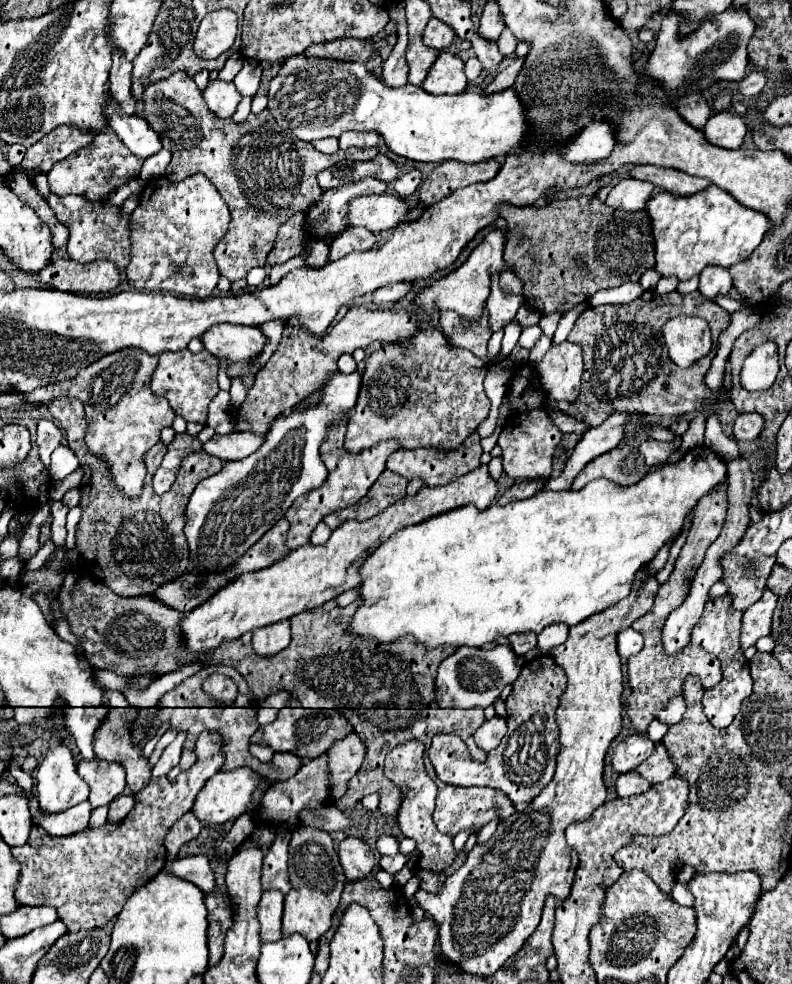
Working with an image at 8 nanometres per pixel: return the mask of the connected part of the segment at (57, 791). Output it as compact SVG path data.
M54 734L52 742L50 742L50 752L38 766L36 800L38 800L40 810L46 814L56 814L56 812L62 812L66 808L72 808L72 806L88 800L88 784L84 784L84 780L80 780L80 776L76 772L76 762L74 762L70 750L60 742L58 734Z

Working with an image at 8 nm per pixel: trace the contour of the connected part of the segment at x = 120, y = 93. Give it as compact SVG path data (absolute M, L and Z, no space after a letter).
M114 50L112 56L112 70L110 70L110 94L120 102L122 110L128 114L134 114L136 110L136 100L132 100L130 94L130 72L132 72L132 64L126 60L124 50Z

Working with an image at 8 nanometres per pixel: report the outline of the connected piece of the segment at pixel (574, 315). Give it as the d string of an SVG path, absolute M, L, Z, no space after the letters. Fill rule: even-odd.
M587 301L581 302L572 310L564 313L552 339L553 344L559 344L567 340L567 337L574 326L574 323L576 322L578 317L582 314L582 312L586 310L588 305L589 303Z

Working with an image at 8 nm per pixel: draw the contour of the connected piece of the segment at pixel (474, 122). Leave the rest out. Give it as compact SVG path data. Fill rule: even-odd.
M294 54L286 58L278 74L270 80L268 90L268 110L280 128L288 128L304 142L314 142L318 138L338 138L346 130L354 132L378 132L388 150L416 160L416 162L482 162L506 154L520 154L528 144L528 124L524 120L524 110L520 100L512 88L506 92L496 92L492 96L480 96L478 92L464 92L460 96L434 96L422 90L422 86L386 86L374 72L366 70L360 62L342 62L342 60L326 60L326 58L308 58L304 54Z

